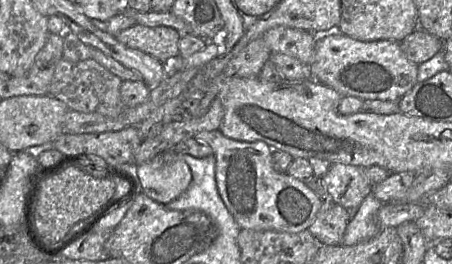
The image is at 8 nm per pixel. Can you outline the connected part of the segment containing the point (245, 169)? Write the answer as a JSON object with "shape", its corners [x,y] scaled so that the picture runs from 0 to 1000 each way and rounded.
{"shape":[[[485,489],[442,496],[427,519],[471,564],[482,727],[533,867],[633,883],[662,883],[684,867],[717,758],[675,689],[639,655],[613,652],[604,625],[604,568],[593,545],[582,534],[513,527]]]}

